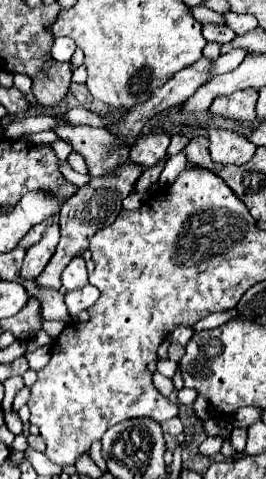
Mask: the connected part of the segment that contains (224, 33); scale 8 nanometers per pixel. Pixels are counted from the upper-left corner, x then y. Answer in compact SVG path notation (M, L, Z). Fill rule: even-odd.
M204 24L202 34L204 34L206 40L214 40L214 42L220 42L220 44L226 44L236 36L228 26L222 26L222 24Z

